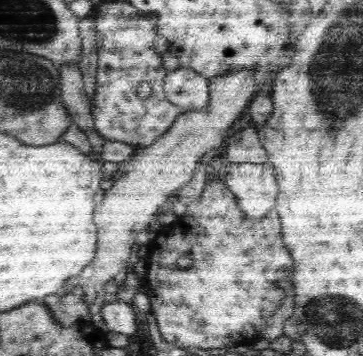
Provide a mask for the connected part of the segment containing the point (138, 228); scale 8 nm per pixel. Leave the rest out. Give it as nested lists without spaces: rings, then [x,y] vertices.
[[[235,68],[223,76],[209,79],[209,104],[196,111],[185,110],[174,123],[153,144],[139,149],[127,161],[124,171],[113,178],[112,187],[105,191],[104,198],[95,207],[93,220],[97,224],[97,248],[94,259],[75,280],[65,284],[65,290],[79,287],[83,291],[85,305],[90,307],[106,284],[126,268],[126,262],[136,246],[135,237],[148,229],[153,215],[157,213],[169,195],[185,186],[191,180],[201,157],[209,150],[227,141],[229,128],[245,110],[253,94],[259,91],[255,85],[254,70]]]

